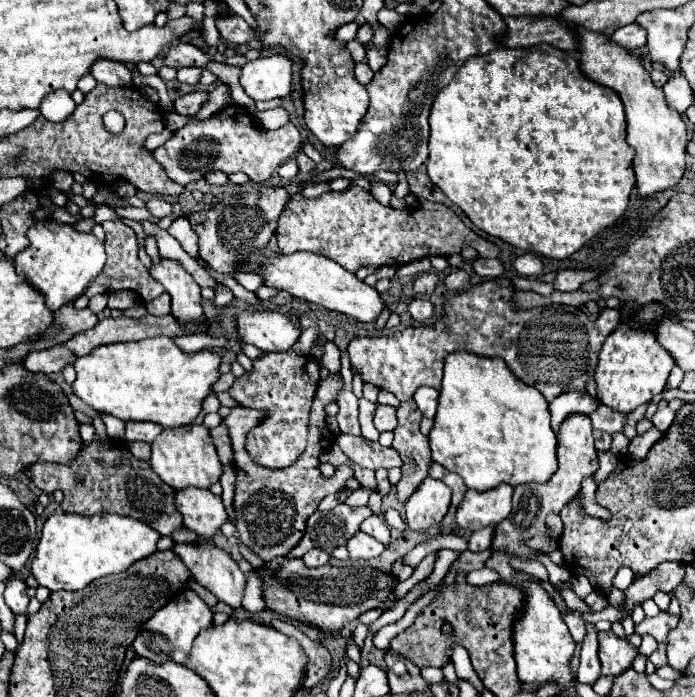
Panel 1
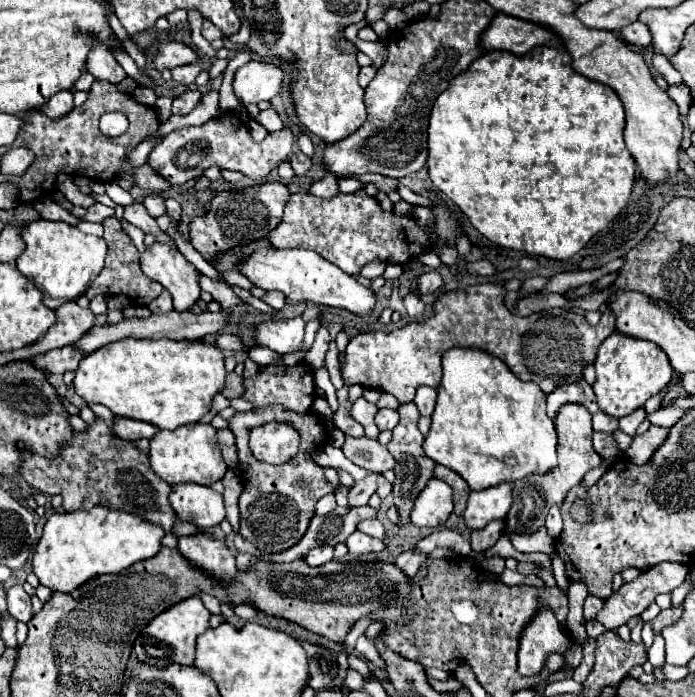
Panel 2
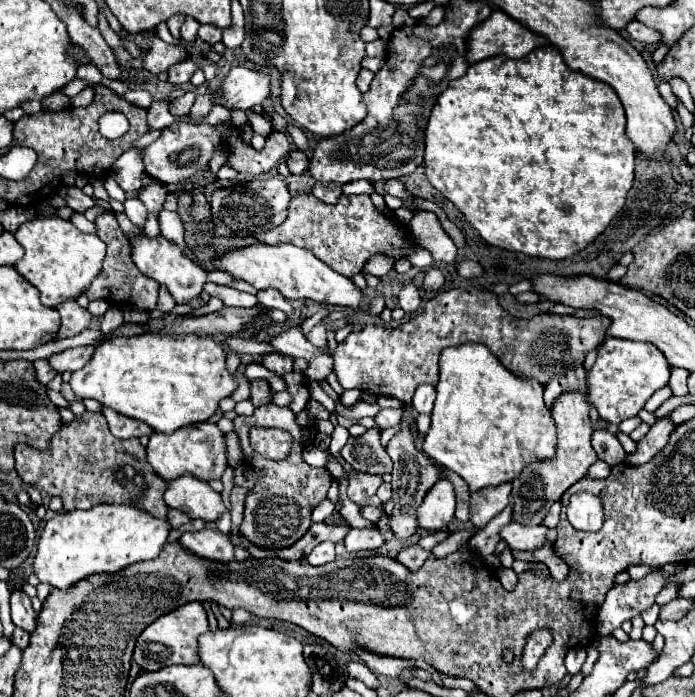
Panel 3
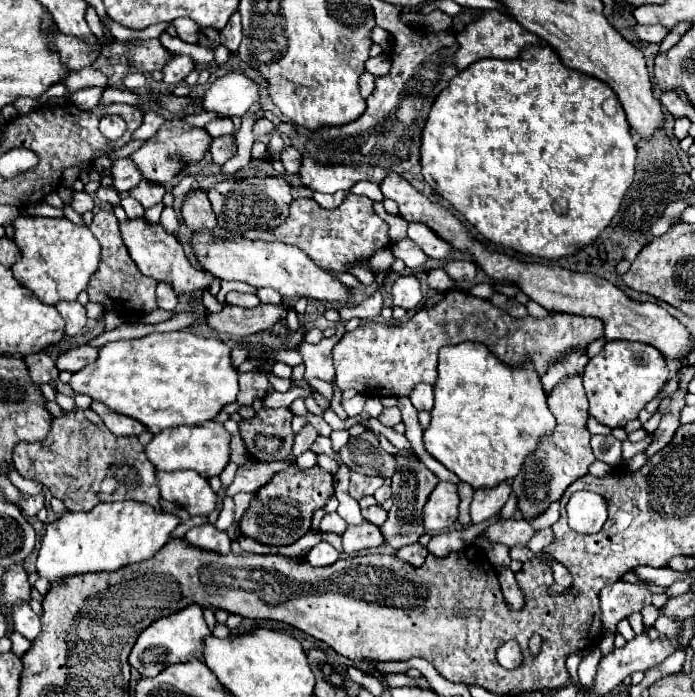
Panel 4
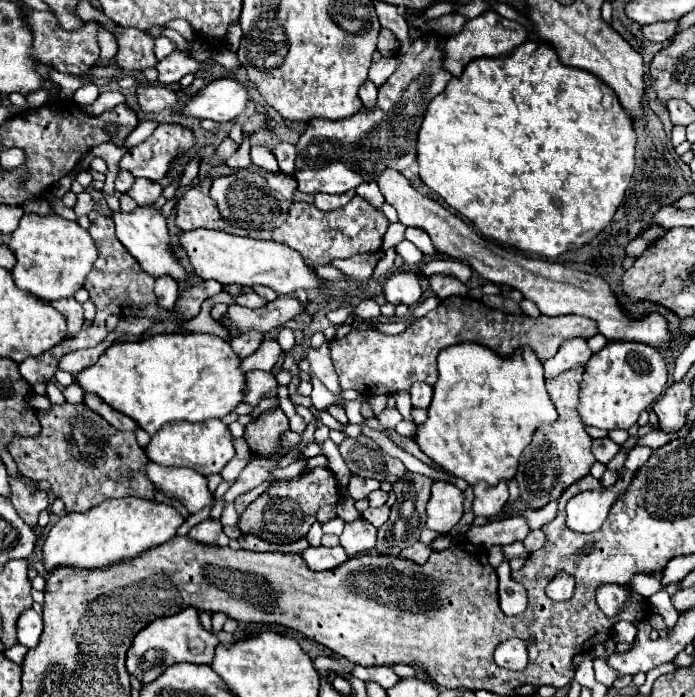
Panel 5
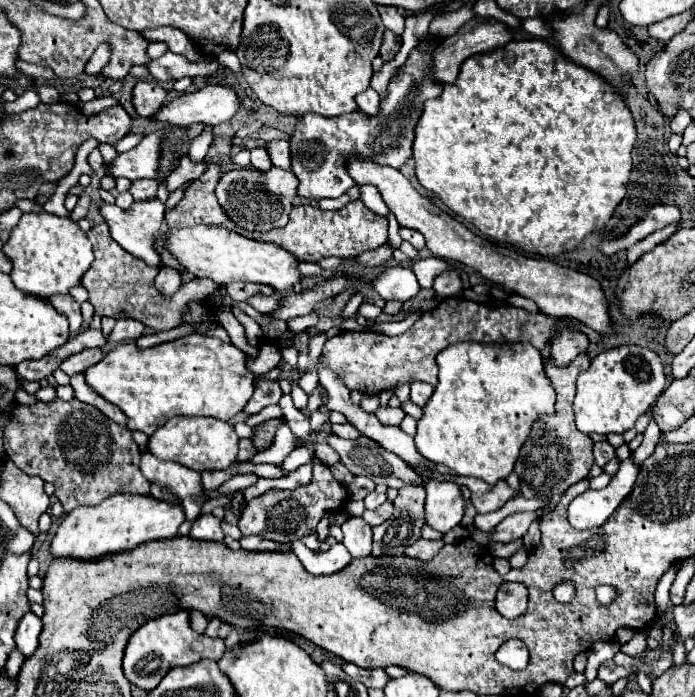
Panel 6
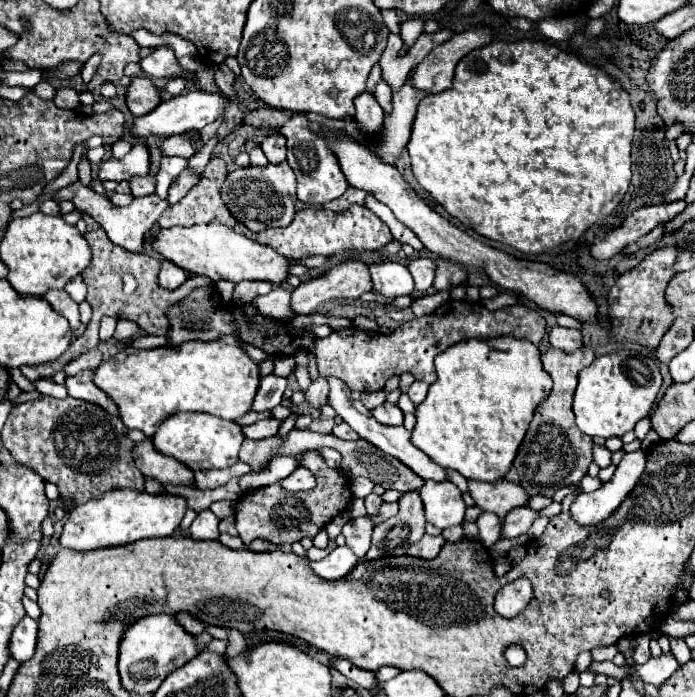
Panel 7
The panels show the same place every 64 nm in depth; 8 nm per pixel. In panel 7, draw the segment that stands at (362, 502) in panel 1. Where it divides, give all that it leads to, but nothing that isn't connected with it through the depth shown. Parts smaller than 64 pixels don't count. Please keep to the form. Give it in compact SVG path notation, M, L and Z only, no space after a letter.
M362 476L352 478L352 482L350 482L350 490L352 490L354 498L366 498L372 492L372 488L374 488L374 484Z

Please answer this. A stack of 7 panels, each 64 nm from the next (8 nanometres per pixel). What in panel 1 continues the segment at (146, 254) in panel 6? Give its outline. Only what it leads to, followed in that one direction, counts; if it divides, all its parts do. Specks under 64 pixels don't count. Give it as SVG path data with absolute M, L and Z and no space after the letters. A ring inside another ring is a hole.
M160 258L160 262L152 262L148 272L172 296L172 314L182 324L188 320L204 318L200 286L182 268L180 262L170 258ZM236 272L234 280L238 280L250 292L254 292L262 286L262 280L260 280L260 276L256 276L256 272Z

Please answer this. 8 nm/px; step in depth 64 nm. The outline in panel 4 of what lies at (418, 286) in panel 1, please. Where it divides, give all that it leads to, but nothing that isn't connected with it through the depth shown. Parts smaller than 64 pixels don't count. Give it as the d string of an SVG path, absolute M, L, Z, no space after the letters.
M434 268L428 272L428 286L432 290L438 290L438 292L448 292L448 290L454 290L456 284L454 280L440 268Z

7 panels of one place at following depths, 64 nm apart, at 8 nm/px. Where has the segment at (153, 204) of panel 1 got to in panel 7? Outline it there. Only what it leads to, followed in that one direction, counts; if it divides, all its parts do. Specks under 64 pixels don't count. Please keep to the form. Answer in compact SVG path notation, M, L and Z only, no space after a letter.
M132 176L128 180L128 184L130 184L130 190L136 198L154 194L154 190L156 190L156 178L154 176Z

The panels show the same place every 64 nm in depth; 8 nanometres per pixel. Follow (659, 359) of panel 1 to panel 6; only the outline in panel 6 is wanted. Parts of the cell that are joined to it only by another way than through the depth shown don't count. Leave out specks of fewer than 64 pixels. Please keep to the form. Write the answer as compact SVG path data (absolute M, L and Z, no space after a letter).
M620 346L598 354L592 358L590 368L578 374L578 390L574 398L576 428L584 434L624 434L634 428L638 416L646 414L654 406L656 398L664 390L664 382L664 366L648 348Z

